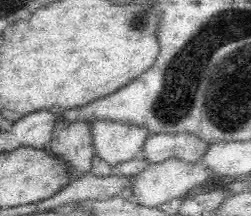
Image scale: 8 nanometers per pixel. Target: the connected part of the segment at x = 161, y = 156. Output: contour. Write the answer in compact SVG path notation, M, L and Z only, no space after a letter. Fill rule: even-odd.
M160 133L148 137L142 146L140 157L145 158L149 164L161 163L169 158L180 159L185 163L196 163L206 154L208 146L208 142L198 135Z

